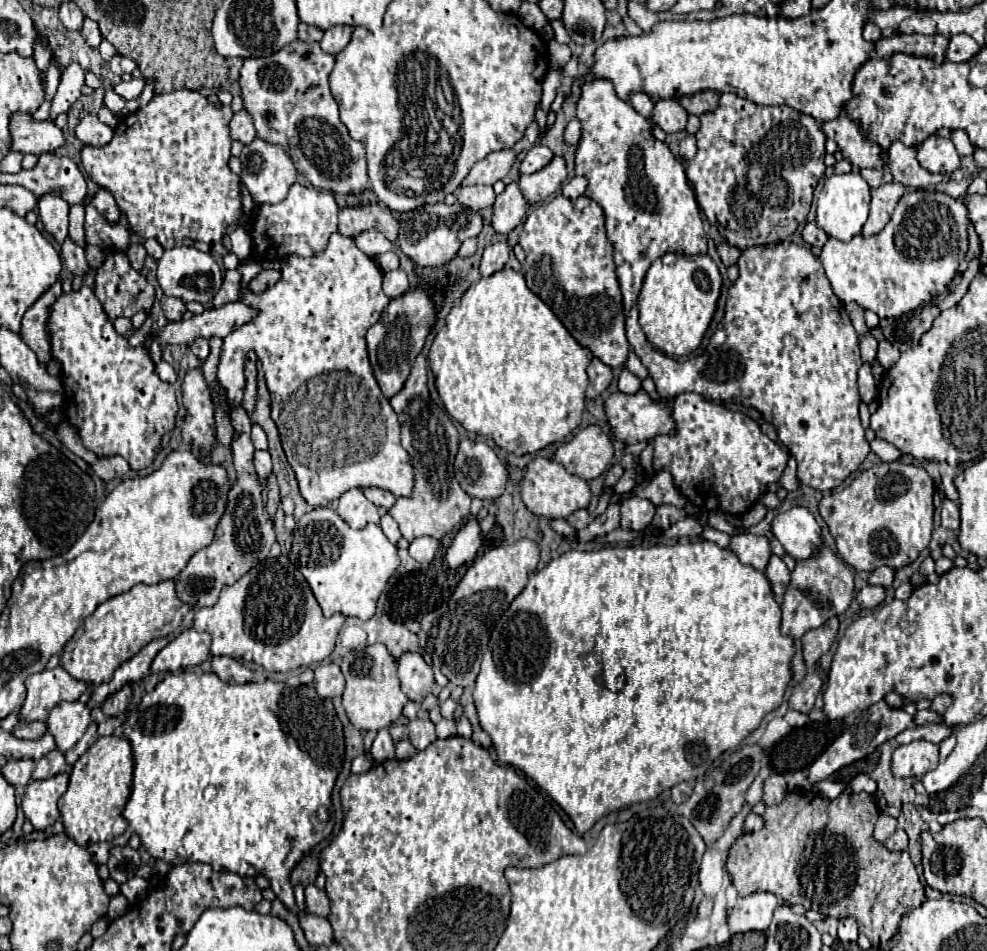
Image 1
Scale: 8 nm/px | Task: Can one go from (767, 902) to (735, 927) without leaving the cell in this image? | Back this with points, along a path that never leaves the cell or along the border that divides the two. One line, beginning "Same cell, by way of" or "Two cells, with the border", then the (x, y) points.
Same cell, by way of (745, 920)

